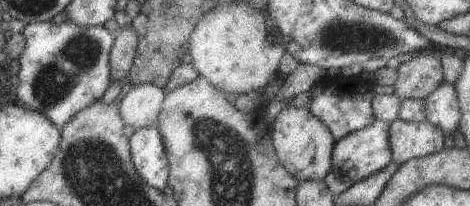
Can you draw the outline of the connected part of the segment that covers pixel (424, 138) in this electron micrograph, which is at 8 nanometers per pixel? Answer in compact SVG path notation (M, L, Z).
M394 120L389 123L388 141L392 161L397 165L409 159L438 153L443 148L441 129L429 121L422 123Z

